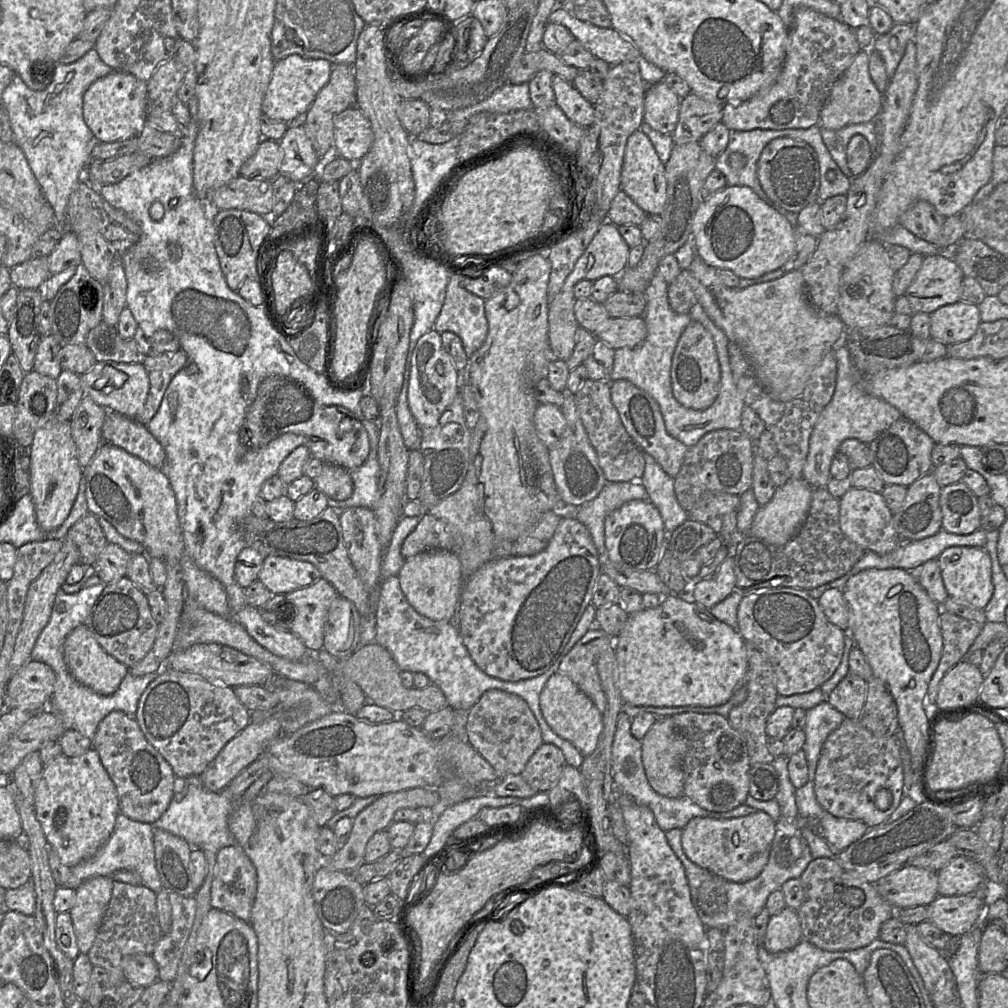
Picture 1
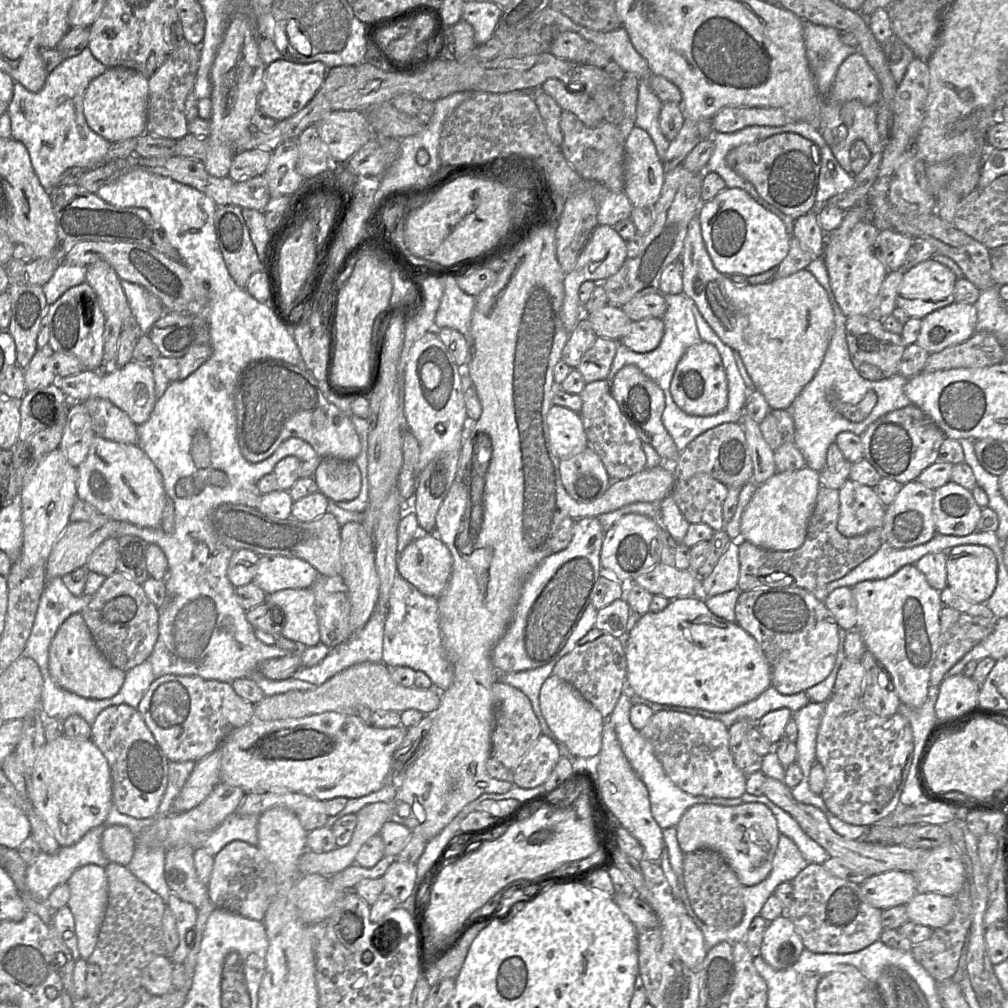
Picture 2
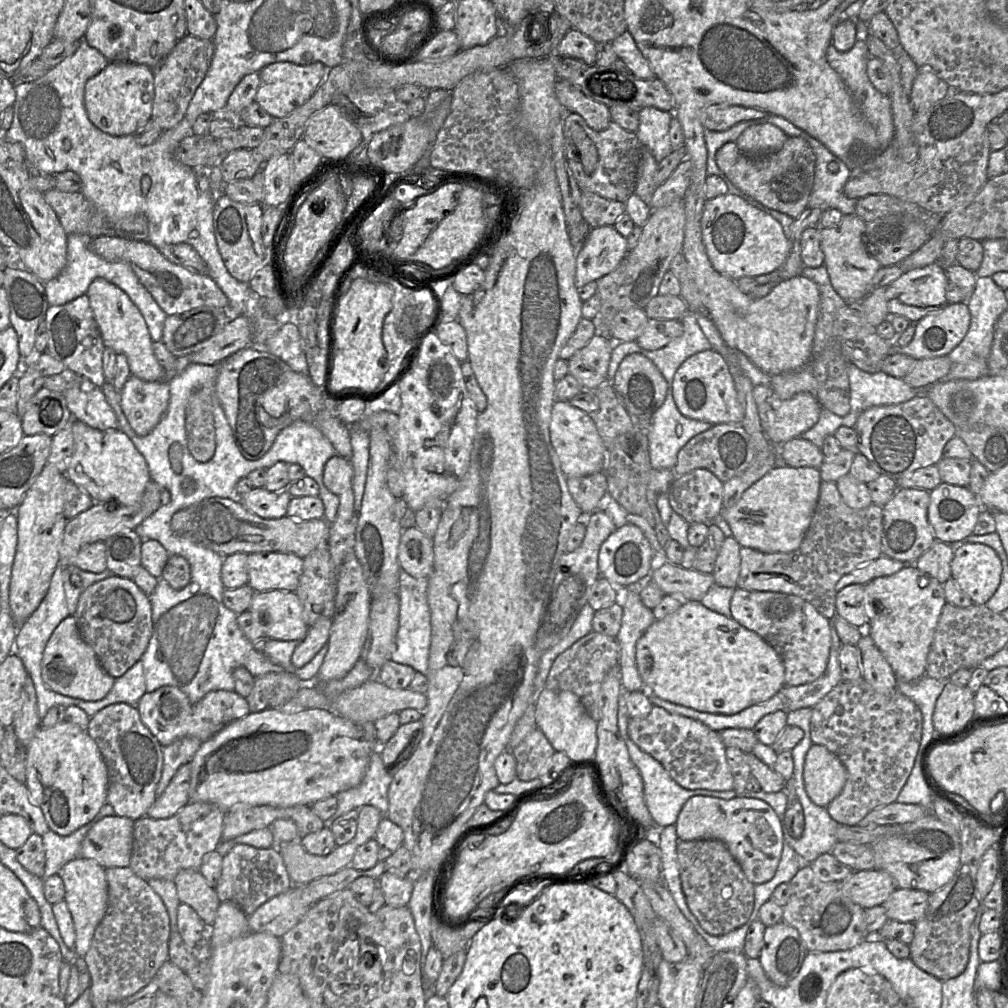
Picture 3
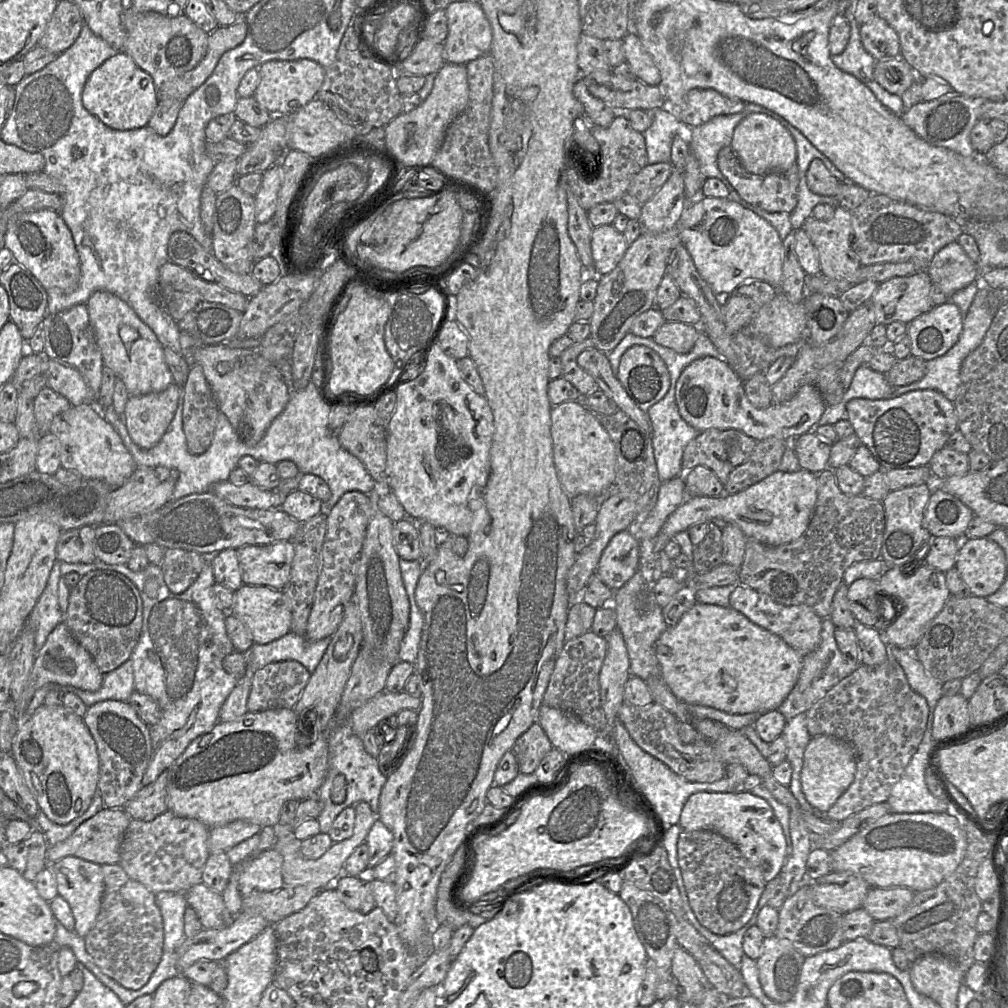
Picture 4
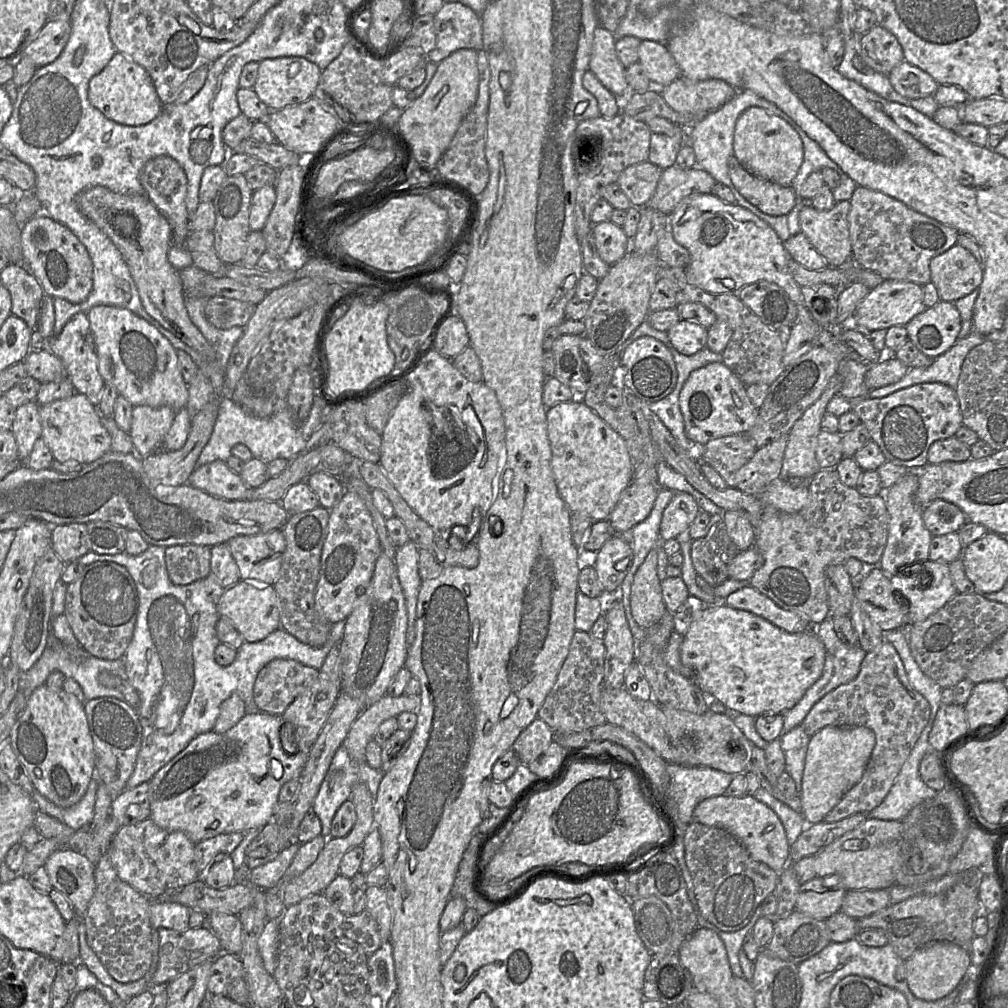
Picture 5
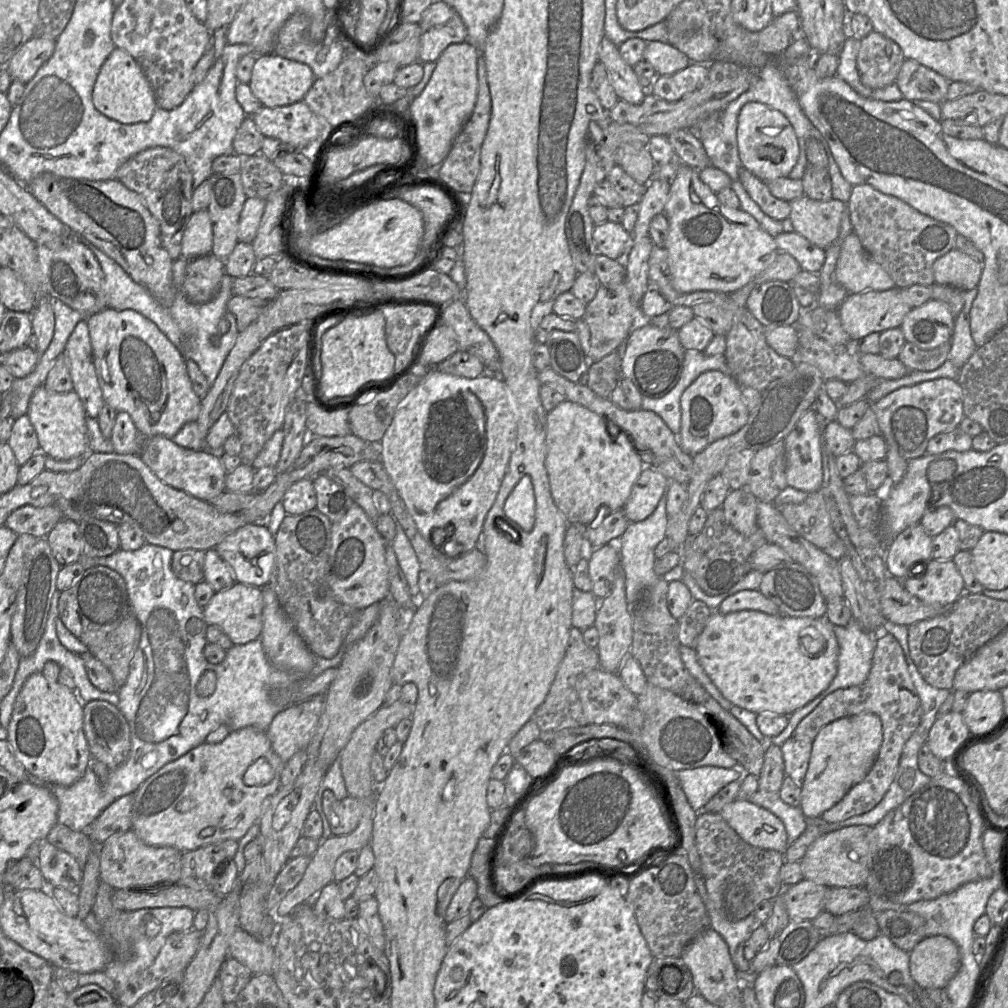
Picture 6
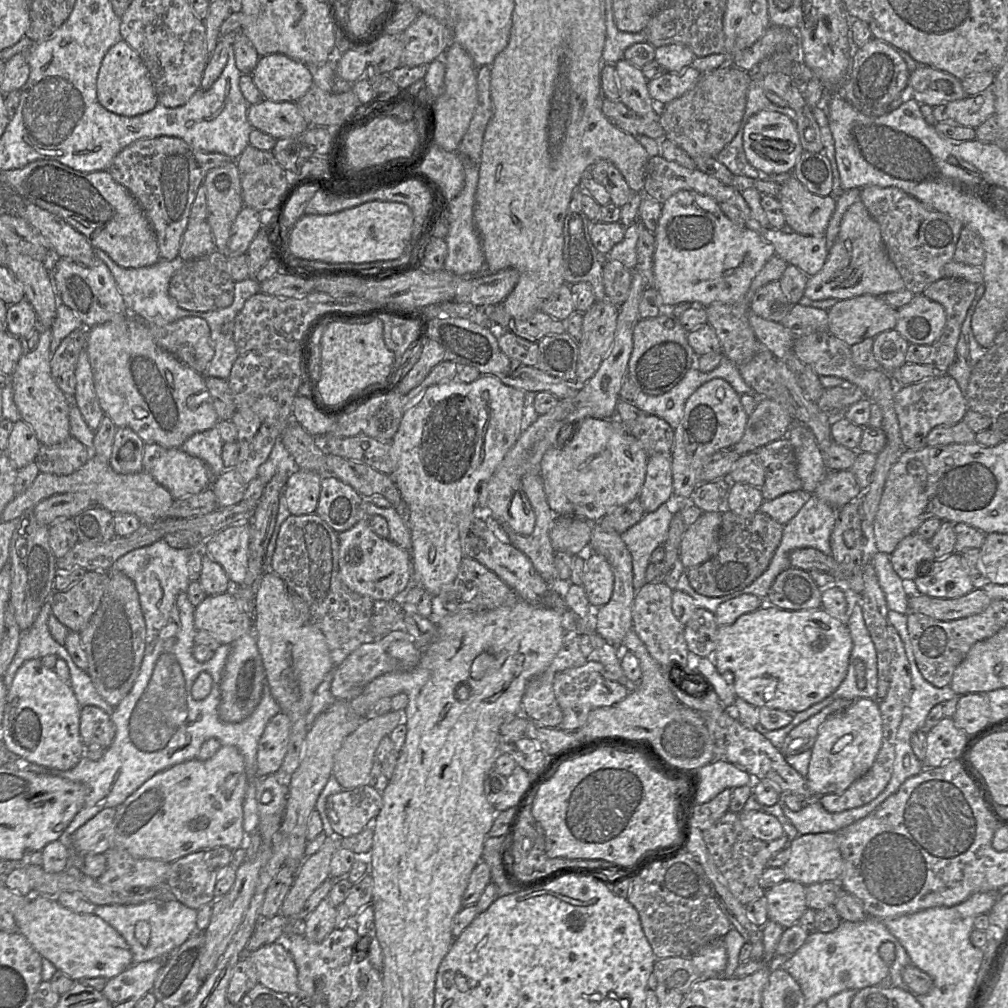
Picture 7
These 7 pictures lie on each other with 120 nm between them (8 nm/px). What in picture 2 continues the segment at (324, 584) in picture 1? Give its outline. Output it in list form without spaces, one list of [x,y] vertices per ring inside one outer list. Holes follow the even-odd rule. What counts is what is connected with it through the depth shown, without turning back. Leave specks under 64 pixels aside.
[[[311,588],[285,589],[267,595],[266,601],[272,606],[272,624],[282,626],[280,635],[294,641],[300,648],[320,643],[320,631],[315,610],[315,596]]]

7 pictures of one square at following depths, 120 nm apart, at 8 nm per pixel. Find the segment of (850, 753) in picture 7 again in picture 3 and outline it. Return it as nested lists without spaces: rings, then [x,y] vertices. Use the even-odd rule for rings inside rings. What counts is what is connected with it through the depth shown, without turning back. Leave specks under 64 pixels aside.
[[[813,744],[805,758],[803,778],[811,801],[827,808],[843,790],[847,772],[835,754],[822,745]]]

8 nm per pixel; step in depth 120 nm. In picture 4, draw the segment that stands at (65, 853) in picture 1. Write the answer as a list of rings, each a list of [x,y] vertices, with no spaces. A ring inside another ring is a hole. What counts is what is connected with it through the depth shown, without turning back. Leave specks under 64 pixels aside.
[[[43,704],[30,717],[21,721],[12,741],[11,753],[39,809],[49,820],[58,825],[66,825],[88,809],[98,790],[99,756],[96,742],[82,717],[64,706]]]

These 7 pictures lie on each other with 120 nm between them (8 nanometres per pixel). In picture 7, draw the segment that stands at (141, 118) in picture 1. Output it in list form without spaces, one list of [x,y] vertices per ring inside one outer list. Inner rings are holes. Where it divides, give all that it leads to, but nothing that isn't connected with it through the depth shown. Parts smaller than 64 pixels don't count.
[[[120,40],[104,56],[97,76],[97,100],[108,111],[121,116],[136,116],[151,111],[158,104],[153,81],[139,54]]]

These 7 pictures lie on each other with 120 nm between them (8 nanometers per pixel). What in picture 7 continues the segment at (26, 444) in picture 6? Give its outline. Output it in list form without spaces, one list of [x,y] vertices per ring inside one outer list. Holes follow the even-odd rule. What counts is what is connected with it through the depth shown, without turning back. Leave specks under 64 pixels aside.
[[[20,419],[13,424],[5,453],[16,468],[21,469],[35,461],[40,445],[41,443],[31,426]]]

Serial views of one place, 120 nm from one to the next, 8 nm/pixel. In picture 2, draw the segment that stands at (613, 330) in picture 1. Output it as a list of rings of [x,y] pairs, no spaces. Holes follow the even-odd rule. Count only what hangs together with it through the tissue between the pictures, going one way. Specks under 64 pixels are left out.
[[[645,318],[633,321],[617,341],[636,353],[646,353],[659,346],[664,332],[662,318]]]

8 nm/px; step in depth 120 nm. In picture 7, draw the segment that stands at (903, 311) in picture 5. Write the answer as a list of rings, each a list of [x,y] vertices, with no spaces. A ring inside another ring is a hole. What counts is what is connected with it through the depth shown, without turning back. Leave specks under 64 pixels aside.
[[[860,295],[838,300],[828,310],[828,332],[850,347],[866,338],[875,338],[882,332],[895,329],[898,309],[888,305],[880,296]]]

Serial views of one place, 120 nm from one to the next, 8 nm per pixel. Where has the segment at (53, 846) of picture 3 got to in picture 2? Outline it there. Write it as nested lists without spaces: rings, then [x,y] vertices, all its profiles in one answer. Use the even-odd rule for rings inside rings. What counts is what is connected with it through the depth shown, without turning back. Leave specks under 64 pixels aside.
[[[101,824],[90,829],[76,844],[69,847],[60,847],[55,854],[40,852],[37,859],[26,870],[26,886],[33,899],[39,902],[47,903],[52,891],[60,884],[67,883],[71,875],[80,867],[95,864],[106,867],[109,861],[104,858],[105,855],[99,851],[99,845],[105,824]]]

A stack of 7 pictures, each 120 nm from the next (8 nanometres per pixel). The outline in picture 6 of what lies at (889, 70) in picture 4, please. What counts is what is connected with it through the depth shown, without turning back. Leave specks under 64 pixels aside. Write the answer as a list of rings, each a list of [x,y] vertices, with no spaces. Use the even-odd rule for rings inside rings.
[[[905,60],[895,84],[906,100],[942,103],[947,99],[950,82],[939,73],[914,60]]]

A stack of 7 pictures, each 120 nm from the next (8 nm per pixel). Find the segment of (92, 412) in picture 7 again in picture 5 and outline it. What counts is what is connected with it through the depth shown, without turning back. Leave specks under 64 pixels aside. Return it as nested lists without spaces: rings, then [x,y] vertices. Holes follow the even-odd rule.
[[[87,313],[75,314],[65,324],[60,334],[46,339],[45,349],[49,349],[62,361],[66,376],[71,381],[75,392],[85,395],[93,405],[98,407],[104,379],[98,370],[98,355]]]

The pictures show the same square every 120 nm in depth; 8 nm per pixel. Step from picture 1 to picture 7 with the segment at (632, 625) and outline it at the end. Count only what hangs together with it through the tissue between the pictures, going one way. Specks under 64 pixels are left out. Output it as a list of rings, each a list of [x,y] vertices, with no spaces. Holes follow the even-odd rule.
[[[766,604],[740,616],[731,625],[718,626],[717,647],[712,652],[712,658],[719,673],[733,674],[733,686],[738,697],[757,708],[767,707],[796,714],[836,691],[846,677],[852,646],[846,623],[823,608],[789,611]]]

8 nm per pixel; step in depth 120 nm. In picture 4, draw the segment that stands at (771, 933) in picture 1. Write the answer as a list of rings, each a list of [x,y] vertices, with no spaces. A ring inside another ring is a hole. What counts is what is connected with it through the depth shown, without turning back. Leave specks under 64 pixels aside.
[[[777,935],[764,938],[757,967],[761,987],[768,998],[786,1003],[794,997],[805,958],[785,938]]]

